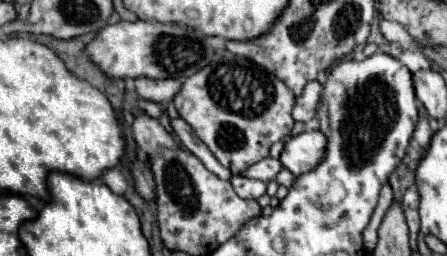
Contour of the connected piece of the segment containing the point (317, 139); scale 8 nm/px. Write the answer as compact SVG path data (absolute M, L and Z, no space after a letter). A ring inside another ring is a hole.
M321 130L315 132L303 132L299 136L293 136L283 152L281 152L281 164L291 170L295 176L301 176L305 172L311 172L317 168L325 158L327 138Z

